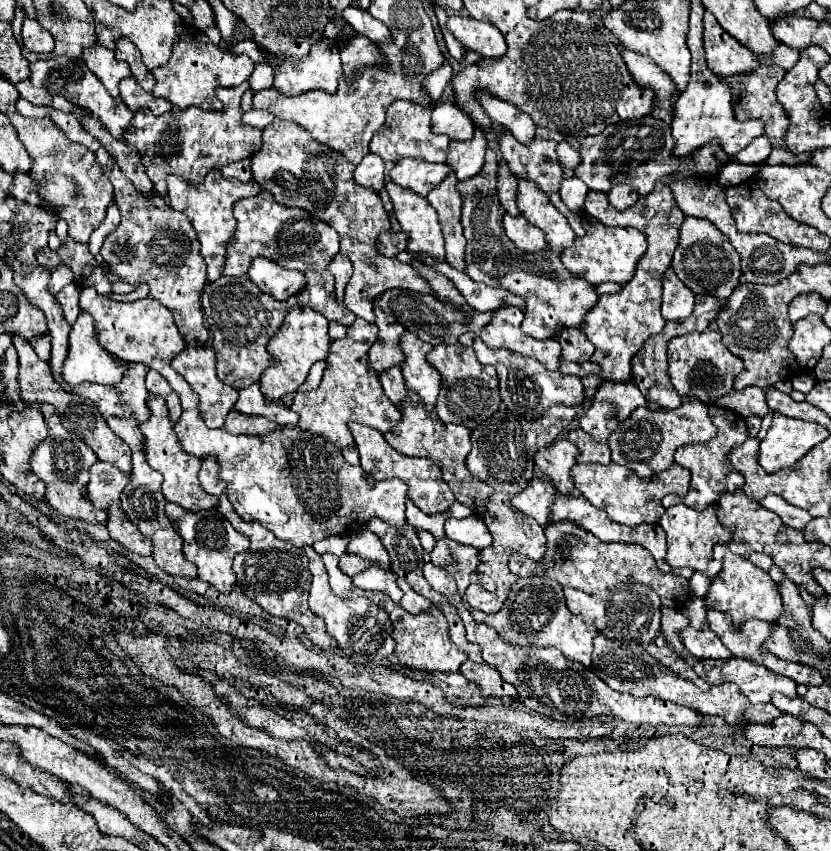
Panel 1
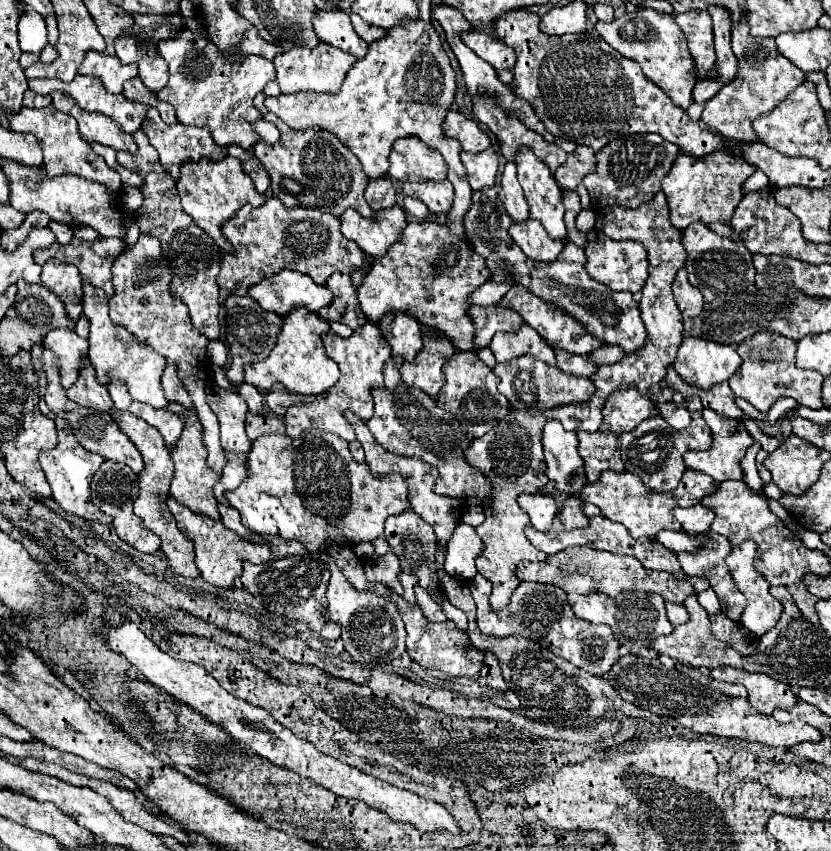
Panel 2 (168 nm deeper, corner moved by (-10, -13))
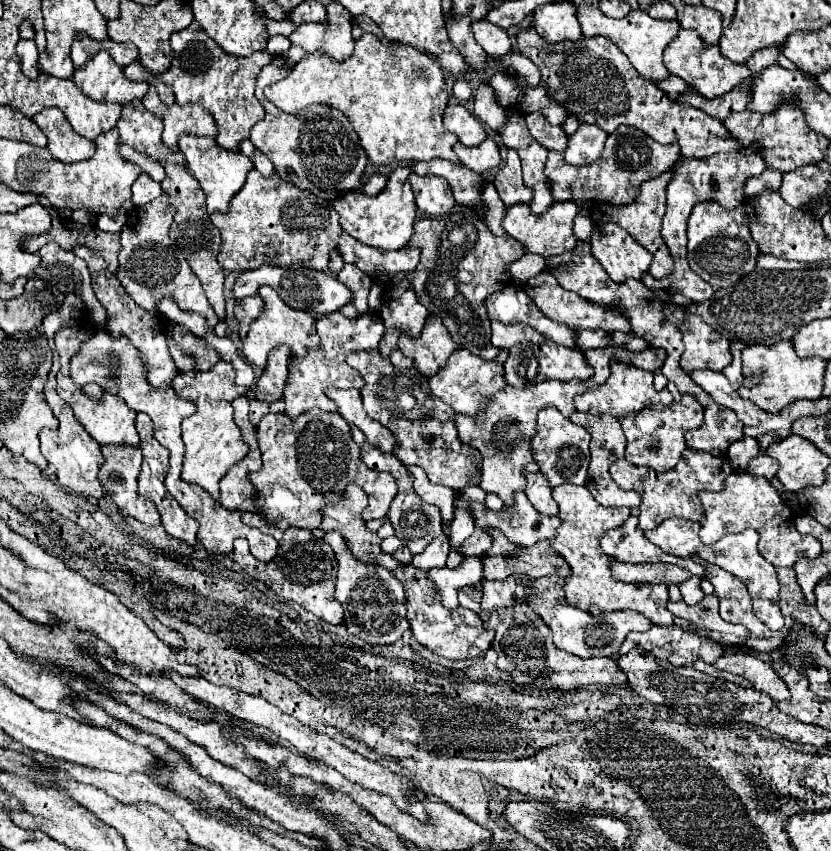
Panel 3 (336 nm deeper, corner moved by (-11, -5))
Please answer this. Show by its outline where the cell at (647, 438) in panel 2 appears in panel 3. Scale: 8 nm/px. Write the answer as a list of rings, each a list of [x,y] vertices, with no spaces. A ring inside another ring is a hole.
[[[683,394],[679,404],[677,402],[673,402],[671,406],[651,404],[635,416],[621,418],[619,422],[621,422],[621,426],[625,430],[625,436],[627,436],[625,458],[635,466],[653,468],[655,472],[671,470],[681,460],[683,450],[687,448],[685,446],[685,432],[695,430],[697,422],[701,426],[703,417],[703,406],[697,402],[697,398],[691,396],[691,394]]]

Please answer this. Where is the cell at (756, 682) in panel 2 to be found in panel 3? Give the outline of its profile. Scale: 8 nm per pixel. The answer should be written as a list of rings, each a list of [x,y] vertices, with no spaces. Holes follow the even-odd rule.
[[[725,652],[715,662],[715,666],[719,670],[727,670],[731,674],[747,678],[753,684],[755,690],[765,692],[773,700],[789,700],[791,698],[791,692],[789,692],[787,684],[777,676],[777,672],[771,668],[771,664],[759,660],[759,658],[751,656],[751,654]]]

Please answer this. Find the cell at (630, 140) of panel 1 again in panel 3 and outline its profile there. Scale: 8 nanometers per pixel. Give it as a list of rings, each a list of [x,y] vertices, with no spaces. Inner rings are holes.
[[[619,126],[613,134],[607,136],[603,156],[589,166],[573,166],[565,162],[564,155],[550,150],[547,157],[545,174],[553,186],[555,200],[575,198],[577,204],[585,202],[611,202],[611,204],[631,204],[637,196],[641,182],[661,176],[671,170],[679,160],[679,144],[659,144],[643,130],[631,126]]]

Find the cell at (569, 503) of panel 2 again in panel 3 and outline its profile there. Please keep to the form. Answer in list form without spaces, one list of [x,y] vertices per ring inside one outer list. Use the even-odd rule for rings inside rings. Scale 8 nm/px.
[[[561,484],[553,490],[553,500],[559,504],[559,518],[563,520],[551,548],[559,552],[571,566],[571,576],[565,580],[565,598],[571,606],[591,614],[613,610],[635,610],[643,614],[655,626],[675,624],[675,616],[667,610],[667,586],[665,584],[623,584],[615,582],[609,572],[609,556],[599,548],[599,536],[623,524],[629,516],[629,508],[605,508],[601,506],[585,486]]]

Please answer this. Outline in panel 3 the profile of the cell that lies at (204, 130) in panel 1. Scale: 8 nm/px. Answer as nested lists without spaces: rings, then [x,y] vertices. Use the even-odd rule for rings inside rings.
[[[155,86],[149,88],[147,96],[143,98],[145,108],[159,116],[163,120],[163,142],[175,150],[177,140],[181,134],[193,134],[193,136],[217,136],[215,120],[209,112],[203,112],[199,104],[187,104],[187,106],[163,106]]]

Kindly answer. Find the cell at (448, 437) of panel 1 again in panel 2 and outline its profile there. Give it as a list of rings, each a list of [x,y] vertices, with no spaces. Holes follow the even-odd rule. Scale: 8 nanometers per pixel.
[[[400,384],[400,388],[394,392],[388,388],[374,388],[372,396],[374,416],[366,422],[366,426],[386,450],[404,456],[418,456],[424,462],[436,466],[440,472],[436,480],[438,494],[462,498],[470,506],[478,506],[486,496],[490,496],[490,482],[486,476],[464,460],[464,450],[470,440],[464,438],[464,428],[458,424],[454,414],[438,408],[434,398],[426,396],[426,392],[406,384]]]

